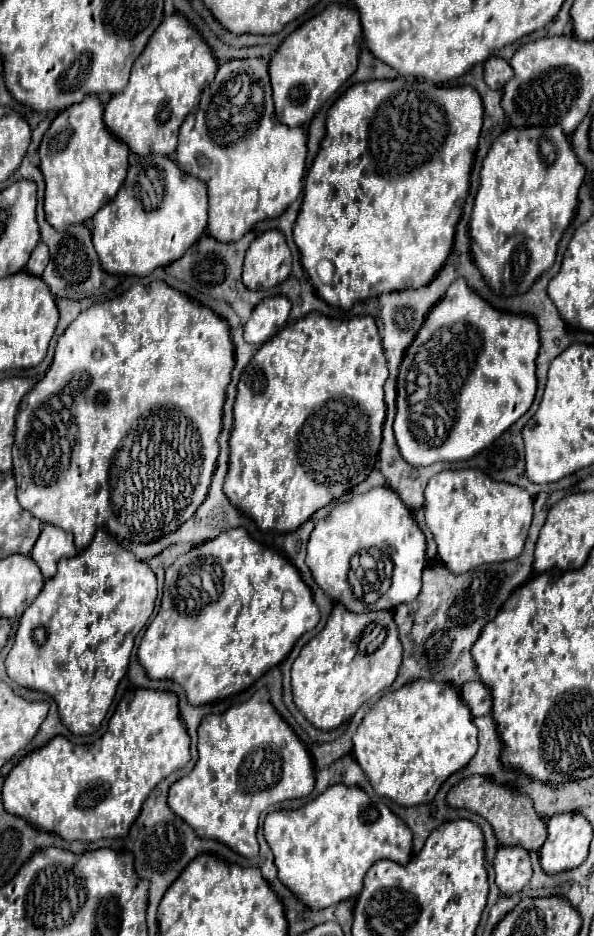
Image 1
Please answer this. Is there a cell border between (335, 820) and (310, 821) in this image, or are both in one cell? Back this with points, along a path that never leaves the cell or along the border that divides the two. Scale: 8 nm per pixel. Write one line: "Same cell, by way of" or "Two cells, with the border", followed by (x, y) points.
Same cell, by way of (318, 809)

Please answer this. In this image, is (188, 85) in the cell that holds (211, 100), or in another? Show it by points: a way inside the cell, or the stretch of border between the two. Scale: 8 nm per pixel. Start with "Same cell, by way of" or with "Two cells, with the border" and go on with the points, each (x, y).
Two cells, with the border (174, 157), (177, 151), (180, 127), (184, 119), (193, 110), (196, 110), (201, 96), (212, 82), (212, 79), (214, 79), (219, 64)

